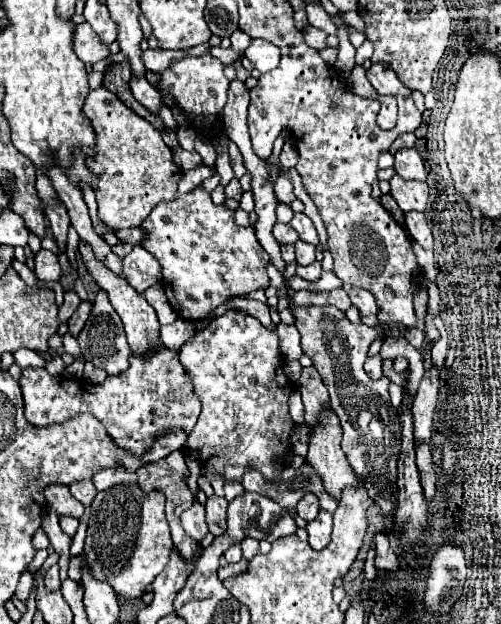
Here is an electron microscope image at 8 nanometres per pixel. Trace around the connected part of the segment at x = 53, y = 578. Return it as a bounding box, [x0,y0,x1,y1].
[45,564,59,590]

